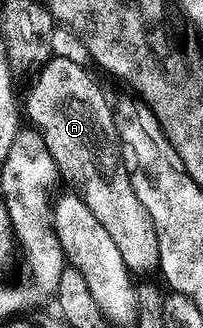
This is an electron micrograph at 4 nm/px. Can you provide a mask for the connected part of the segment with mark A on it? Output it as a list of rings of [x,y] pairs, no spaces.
[[[54,57],[47,61],[42,68],[34,73],[35,81],[27,92],[27,108],[25,104],[25,116],[32,120],[34,131],[42,136],[45,146],[57,169],[58,175],[63,176],[72,184],[70,186],[78,195],[83,197],[85,206],[105,226],[109,238],[121,250],[121,258],[126,262],[132,273],[147,272],[158,269],[159,243],[157,242],[153,224],[145,206],[137,202],[137,194],[131,185],[132,173],[127,172],[127,164],[123,161],[125,149],[119,142],[117,126],[115,125],[115,113],[112,105],[107,104],[107,96],[99,89],[97,81],[93,80],[88,69],[82,64],[69,62],[69,58]]]

